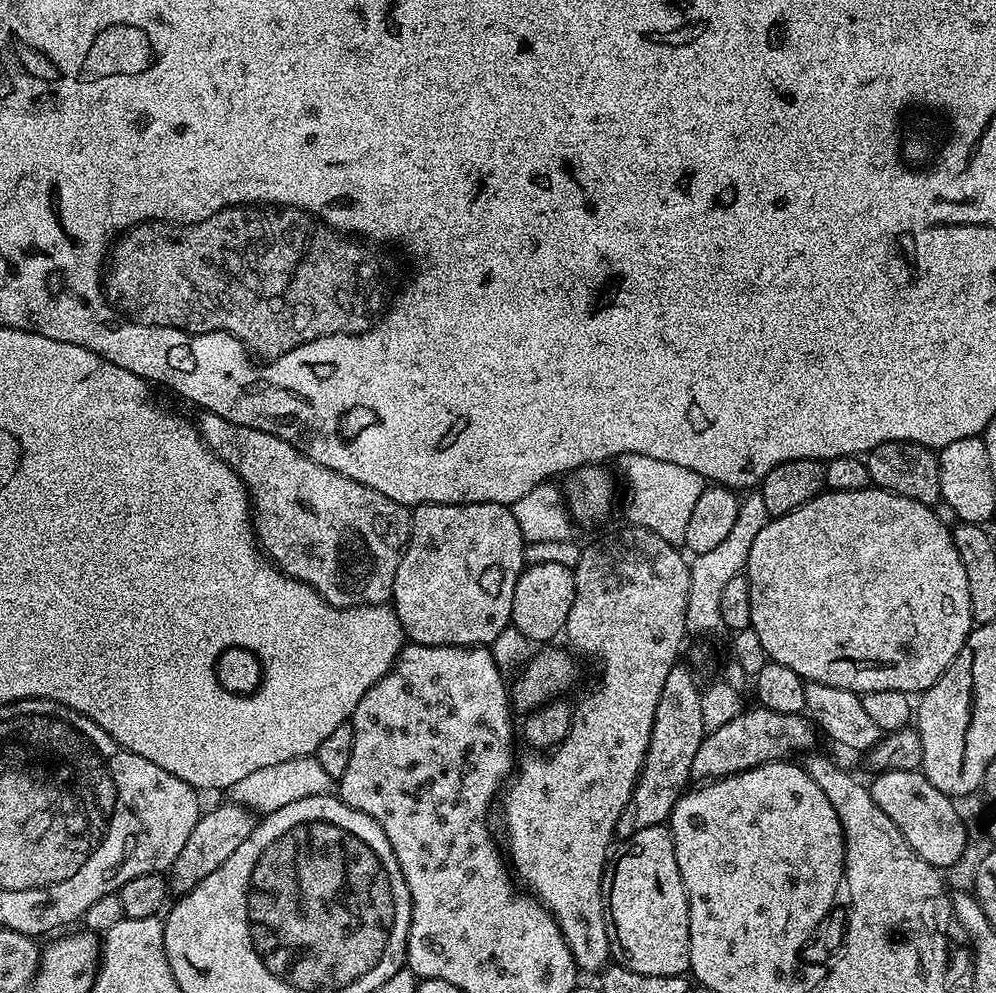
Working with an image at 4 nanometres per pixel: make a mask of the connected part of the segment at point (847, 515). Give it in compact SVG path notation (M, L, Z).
M875 486L849 492L825 490L810 502L798 506L798 510L769 520L750 548L746 575L750 586L751 635L756 635L761 650L768 655L765 657L771 663L787 666L809 684L838 686L857 694L874 690L923 694L927 688L934 686L934 682L938 682L938 678L942 678L946 666L954 662L958 650L962 650L974 627L970 586L966 586L966 566L962 566L962 558L958 558L950 529L938 522L935 511L929 505Z

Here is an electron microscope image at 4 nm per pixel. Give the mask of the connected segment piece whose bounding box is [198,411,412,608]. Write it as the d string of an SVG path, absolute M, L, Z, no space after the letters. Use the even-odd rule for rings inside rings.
M201 411L199 415L204 445L227 462L248 487L257 541L280 571L313 588L329 606L353 608L391 601L394 574L398 574L400 555L412 533L412 514L405 505L354 482L354 478L346 478L346 474L338 474L338 470L330 470L330 466L322 466L322 462L314 462L273 432L235 424L213 412Z

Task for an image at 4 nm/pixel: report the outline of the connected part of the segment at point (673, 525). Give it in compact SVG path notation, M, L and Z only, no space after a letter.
M626 452L619 457L618 464L621 472L619 475L622 477L624 512L628 515L627 523L650 530L658 534L658 538L666 538L666 542L671 544L683 545L686 526L690 522L698 498L702 498L706 487L704 477L686 466L678 466L674 462L662 462L662 458L633 452Z

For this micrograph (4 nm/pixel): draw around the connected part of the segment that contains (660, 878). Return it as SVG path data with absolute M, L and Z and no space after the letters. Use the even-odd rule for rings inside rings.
M664 824L646 826L638 834L627 837L620 849L615 849L606 868L606 915L611 927L608 942L615 963L638 974L655 976L682 976L690 969L690 926L688 925L688 899L674 854L671 827Z

